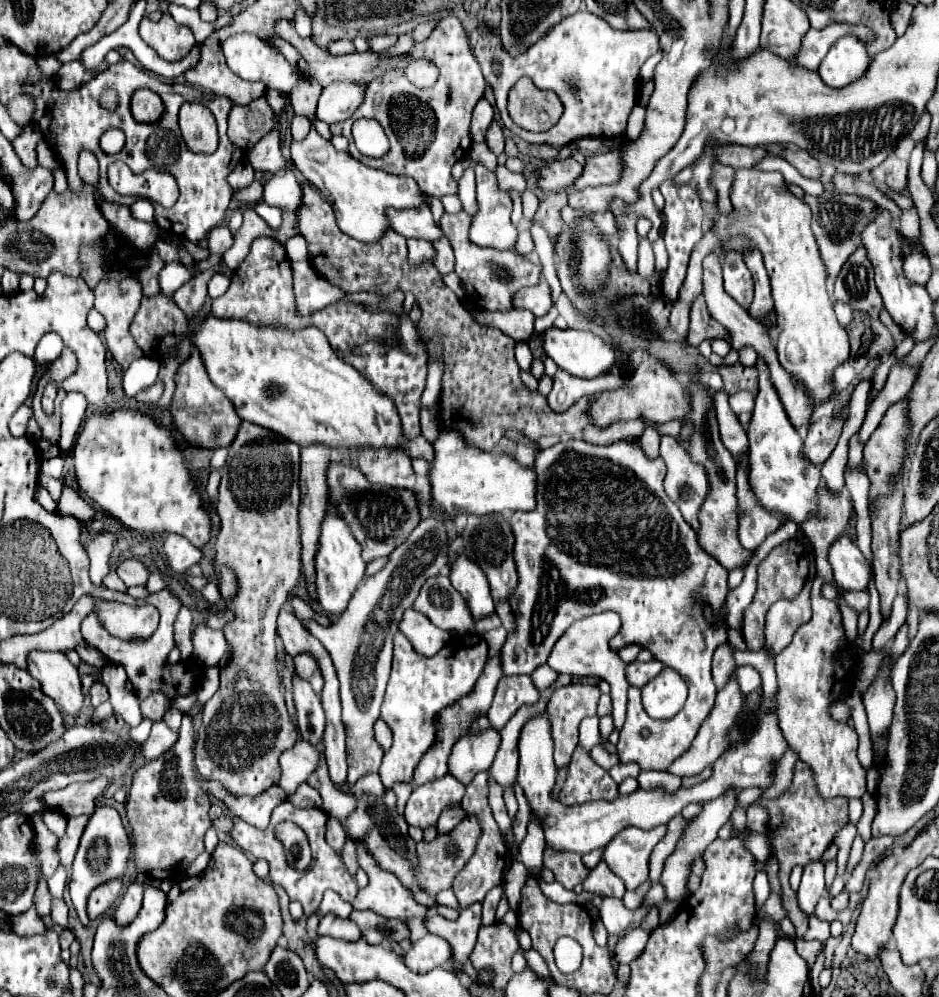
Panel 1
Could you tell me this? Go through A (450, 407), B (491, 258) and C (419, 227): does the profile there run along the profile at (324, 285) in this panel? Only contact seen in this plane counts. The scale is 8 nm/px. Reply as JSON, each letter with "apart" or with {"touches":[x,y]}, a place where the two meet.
{"A":{"touches":[326,278]},"B":"apart","C":"apart"}

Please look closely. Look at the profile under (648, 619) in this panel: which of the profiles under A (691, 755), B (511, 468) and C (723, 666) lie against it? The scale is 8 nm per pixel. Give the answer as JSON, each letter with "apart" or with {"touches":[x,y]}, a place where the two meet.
{"A":{"touches":[696,734]},"B":{"touches":[534,495]},"C":{"touches":[711,663]}}

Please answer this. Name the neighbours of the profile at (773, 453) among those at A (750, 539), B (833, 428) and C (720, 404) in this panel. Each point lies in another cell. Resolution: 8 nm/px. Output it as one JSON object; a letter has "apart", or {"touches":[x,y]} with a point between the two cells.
{"A":{"touches":[766,508]},"B":{"touches":[806,457]},"C":{"touches":[748,444]}}

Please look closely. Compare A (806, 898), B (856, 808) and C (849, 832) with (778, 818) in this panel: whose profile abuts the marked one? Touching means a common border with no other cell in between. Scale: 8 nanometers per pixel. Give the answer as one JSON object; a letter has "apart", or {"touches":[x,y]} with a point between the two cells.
{"A":{"touches":[800,906]},"B":{"touches":[848,811]},"C":{"touches":[837,831]}}

